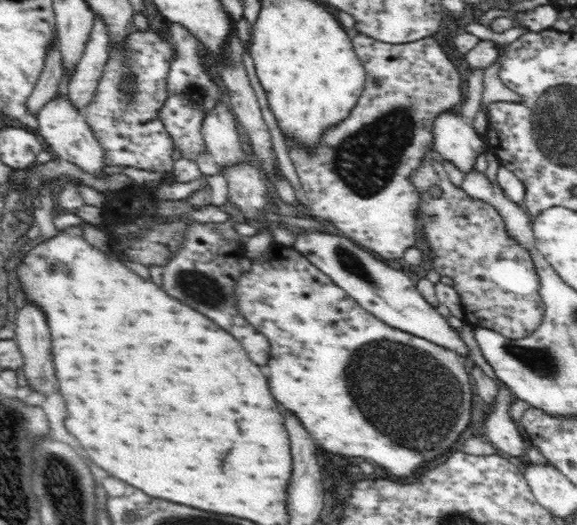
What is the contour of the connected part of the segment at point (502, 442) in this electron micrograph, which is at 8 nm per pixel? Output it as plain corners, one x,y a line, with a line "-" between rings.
495,379
495,383
497,383
498,395
493,403
492,412
485,421
485,435
495,448
524,459
524,438
521,437
520,427
509,414
509,403
513,402
513,393
505,389
505,385
501,385
500,381

